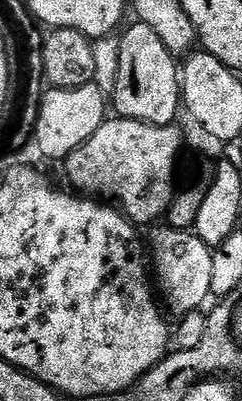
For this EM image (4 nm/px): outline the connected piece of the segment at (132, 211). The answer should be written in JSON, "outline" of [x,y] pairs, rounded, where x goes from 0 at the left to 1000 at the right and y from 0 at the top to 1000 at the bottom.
{"outline":[[[450,292],[409,312],[409,322],[393,322],[393,332],[322,377],[269,389],[260,414],[269,414],[269,436],[285,444],[289,469],[368,491],[413,491],[421,499],[463,501],[521,546],[562,564],[591,566],[640,554],[661,536],[669,544],[694,529],[723,484],[723,449],[740,436],[731,384],[744,377],[748,327],[731,312],[661,317],[570,297]]]}

